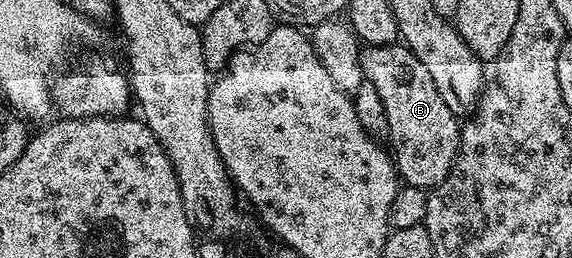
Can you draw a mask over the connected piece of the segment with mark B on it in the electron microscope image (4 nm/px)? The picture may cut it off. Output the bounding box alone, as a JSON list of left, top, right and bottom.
[360,46,459,190]

